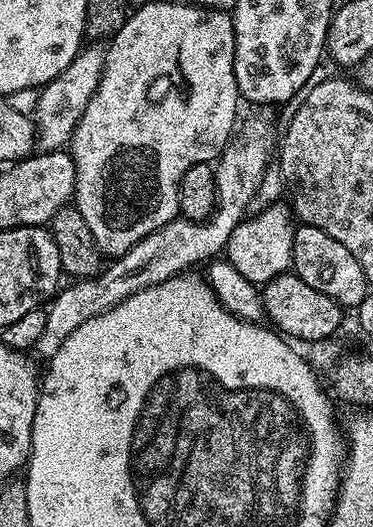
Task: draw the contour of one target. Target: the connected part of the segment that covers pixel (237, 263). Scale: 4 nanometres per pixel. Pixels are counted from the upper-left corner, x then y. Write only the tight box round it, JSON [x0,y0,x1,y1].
[226,204,296,287]

